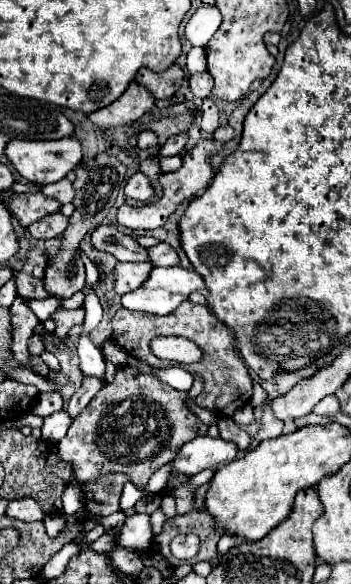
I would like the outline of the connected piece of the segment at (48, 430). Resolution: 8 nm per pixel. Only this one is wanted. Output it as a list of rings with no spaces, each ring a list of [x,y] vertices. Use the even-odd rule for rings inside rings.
[[[65,410],[47,416],[45,422],[43,422],[43,426],[41,426],[41,434],[43,434],[41,438],[43,438],[45,442],[49,442],[49,444],[57,444],[57,442],[63,440],[63,436],[67,434],[71,422],[73,422],[73,420],[71,420],[71,416],[69,416]]]

